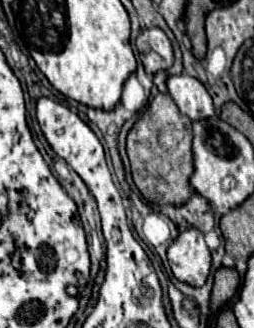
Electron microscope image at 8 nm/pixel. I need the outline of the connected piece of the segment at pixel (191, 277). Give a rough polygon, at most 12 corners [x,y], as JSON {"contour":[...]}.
{"contour":[[199,229],[183,231],[167,249],[173,275],[205,285],[211,253]]}

